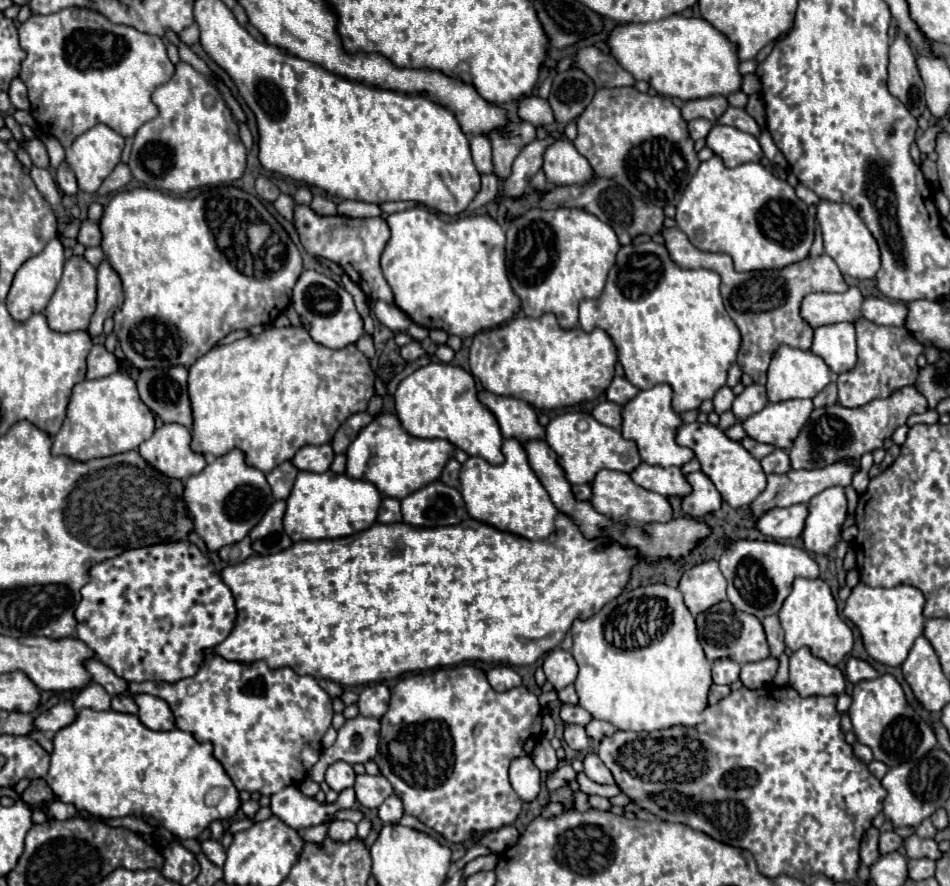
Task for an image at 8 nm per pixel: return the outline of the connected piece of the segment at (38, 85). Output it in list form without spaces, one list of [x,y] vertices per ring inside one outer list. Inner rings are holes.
[[[66,8],[48,16],[30,16],[20,26],[20,46],[26,52],[20,78],[28,88],[30,114],[40,132],[54,136],[64,148],[96,124],[108,124],[124,138],[134,136],[144,122],[156,116],[158,108],[150,100],[152,92],[166,84],[174,72],[162,38],[138,32],[130,26],[112,24],[106,16],[84,8]]]

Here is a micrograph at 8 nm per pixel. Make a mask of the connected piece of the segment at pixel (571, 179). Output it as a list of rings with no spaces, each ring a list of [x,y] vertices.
[[[556,140],[554,144],[550,144],[544,152],[542,168],[544,168],[548,182],[552,182],[554,186],[556,184],[584,184],[584,180],[588,180],[588,176],[594,176],[588,160],[576,152],[576,148],[572,146],[570,140]]]

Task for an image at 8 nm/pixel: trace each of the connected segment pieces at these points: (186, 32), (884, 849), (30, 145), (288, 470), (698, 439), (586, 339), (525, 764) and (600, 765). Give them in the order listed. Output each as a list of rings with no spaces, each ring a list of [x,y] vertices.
[[[192,24],[192,26],[184,28],[184,30],[180,32],[180,40],[182,40],[186,46],[196,44],[196,42],[198,42],[198,26],[196,26],[196,24]]]
[[[884,832],[880,834],[880,854],[894,852],[902,846],[902,838],[896,832]]]
[[[38,138],[28,140],[28,142],[24,144],[24,150],[30,154],[34,166],[38,166],[38,168],[48,168],[48,152],[46,152],[46,146],[44,146]]]
[[[282,462],[272,472],[266,474],[266,480],[268,480],[276,500],[286,500],[288,498],[288,492],[292,490],[296,474],[298,474],[298,470],[292,466],[292,462]]]
[[[710,422],[682,424],[676,430],[676,444],[686,446],[696,454],[696,458],[700,462],[700,470],[712,480],[712,484],[720,492],[722,500],[734,508],[752,504],[756,500],[756,496],[766,488],[766,474],[762,472],[760,462],[740,442],[728,438],[720,426],[714,426]]]
[[[544,314],[540,318],[528,318],[528,316],[512,318],[510,322],[494,330],[478,332],[470,346],[472,376],[478,378],[488,392],[526,400],[530,406],[538,410],[554,410],[598,398],[608,388],[614,376],[614,364],[616,364],[616,348],[604,330],[596,328],[590,334],[584,332],[582,328],[562,330],[554,314]]]
[[[522,756],[522,758],[512,760],[510,784],[524,802],[530,802],[538,796],[542,780],[540,780],[540,770],[534,766],[530,756]]]
[[[586,754],[584,758],[584,774],[600,784],[614,784],[612,772],[608,772],[608,768],[604,766],[604,762],[598,758],[598,754]]]

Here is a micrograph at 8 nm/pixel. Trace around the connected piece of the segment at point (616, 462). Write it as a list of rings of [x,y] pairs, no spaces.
[[[566,412],[552,418],[546,426],[546,442],[556,452],[558,464],[570,484],[588,484],[602,468],[630,474],[642,462],[636,452],[636,444],[624,440],[618,430],[596,422],[586,412]]]

